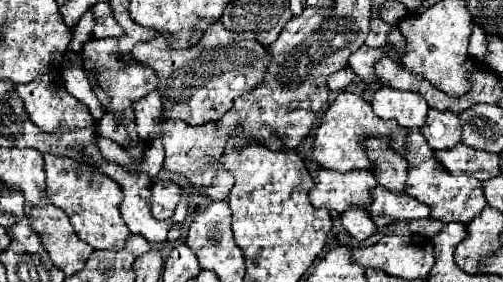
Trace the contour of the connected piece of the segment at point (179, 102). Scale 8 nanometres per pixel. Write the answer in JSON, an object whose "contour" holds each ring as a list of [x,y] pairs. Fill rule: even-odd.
{"contour":[[[215,20],[213,24],[207,26],[205,34],[201,34],[197,44],[191,44],[185,50],[175,50],[171,46],[175,38],[173,36],[155,36],[149,42],[139,42],[133,48],[133,60],[137,62],[145,62],[147,66],[151,66],[157,76],[159,76],[159,94],[163,98],[163,118],[179,118],[185,120],[191,126],[199,126],[205,124],[209,120],[219,120],[231,106],[233,100],[241,94],[247,94],[251,90],[255,90],[263,80],[265,80],[265,72],[271,66],[271,52],[267,50],[267,46],[263,46],[257,40],[243,40],[237,32],[231,32],[223,26],[221,20]]]}

